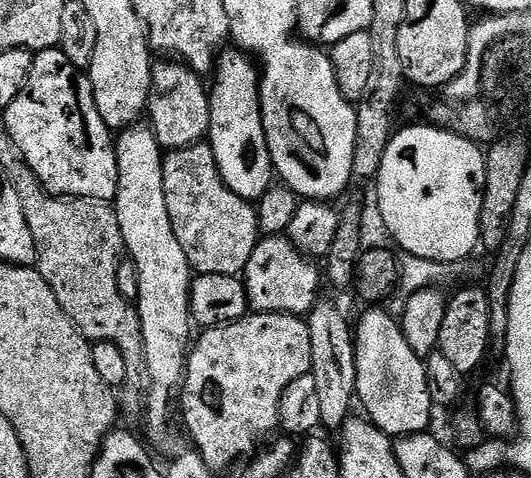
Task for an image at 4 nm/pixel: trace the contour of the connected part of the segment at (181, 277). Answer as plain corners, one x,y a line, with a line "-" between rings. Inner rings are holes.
137,123
125,129
115,138
118,163
118,187
114,208
118,215
118,227
122,227
122,239
127,256
138,271
138,295
134,302
142,323
144,340
144,369
152,380
146,397
149,437
153,443
161,443
172,421
173,401
184,383
184,371
188,364
190,346
194,341
192,315
192,283
194,270
188,264
186,251
174,235
170,223
170,211
166,211
164,190
165,154
158,139
147,124

